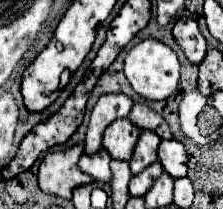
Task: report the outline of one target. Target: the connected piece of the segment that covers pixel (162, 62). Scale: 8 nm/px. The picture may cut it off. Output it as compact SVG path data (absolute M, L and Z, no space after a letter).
M148 38L148 40L142 40L140 44L136 44L128 52L128 56L124 60L124 74L126 74L128 82L132 84L134 92L140 94L142 98L146 98L146 100L166 100L176 92L178 76L180 76L180 62L178 62L178 56L172 48L168 48L160 40Z

